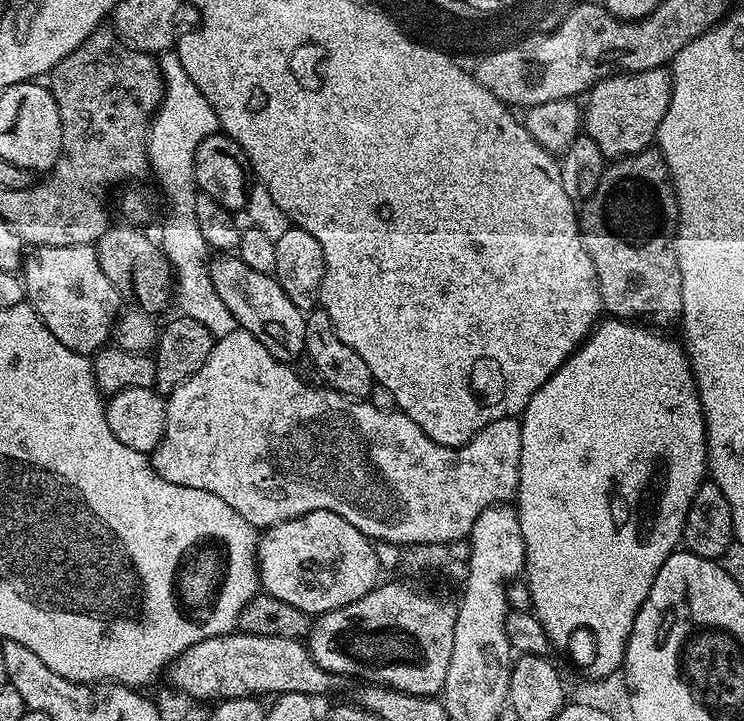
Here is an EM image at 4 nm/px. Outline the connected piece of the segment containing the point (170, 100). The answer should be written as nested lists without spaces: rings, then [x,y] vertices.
[[[174,50],[161,51],[158,63],[164,79],[164,97],[160,109],[152,117],[152,126],[148,129],[148,162],[151,171],[156,171],[156,176],[164,187],[168,212],[172,215],[161,226],[158,243],[175,274],[176,292],[178,296],[180,294],[179,311],[194,318],[194,322],[202,322],[202,326],[206,326],[212,336],[219,338],[235,332],[237,322],[211,281],[210,249],[206,238],[202,238],[198,218],[186,214],[186,210],[191,210],[194,206],[194,154],[202,141],[217,135],[220,123],[210,102],[206,102],[202,90],[198,90],[190,74],[182,70],[182,62]]]

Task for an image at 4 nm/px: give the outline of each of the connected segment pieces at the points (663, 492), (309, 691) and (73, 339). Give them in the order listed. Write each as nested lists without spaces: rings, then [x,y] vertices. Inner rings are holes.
[[[608,318],[597,327],[593,335],[572,353],[572,358],[558,369],[555,376],[534,394],[522,413],[522,458],[520,459],[520,486],[518,489],[518,515],[524,535],[524,570],[532,599],[531,611],[546,630],[553,649],[564,648],[576,632],[585,628],[592,635],[592,644],[572,644],[568,656],[585,672],[585,677],[601,677],[605,673],[619,673],[624,648],[628,645],[628,632],[634,626],[636,609],[642,606],[644,594],[650,590],[652,577],[658,574],[669,552],[678,548],[678,538],[684,535],[684,513],[690,510],[692,496],[698,494],[702,474],[708,471],[708,439],[702,423],[700,393],[694,390],[692,367],[686,359],[683,343],[668,344],[664,334],[654,334],[648,326],[630,326],[627,320]]]
[[[241,630],[191,644],[177,660],[172,661],[166,676],[172,679],[178,691],[193,696],[196,702],[219,702],[243,696],[260,698],[263,692],[297,692],[319,698],[342,684],[341,677],[322,670],[322,666],[314,662],[307,643],[290,637],[256,636]]]
[[[93,245],[32,248],[22,261],[22,279],[27,303],[62,346],[95,354],[112,340],[116,318],[122,311],[122,297],[110,278],[102,274]]]

